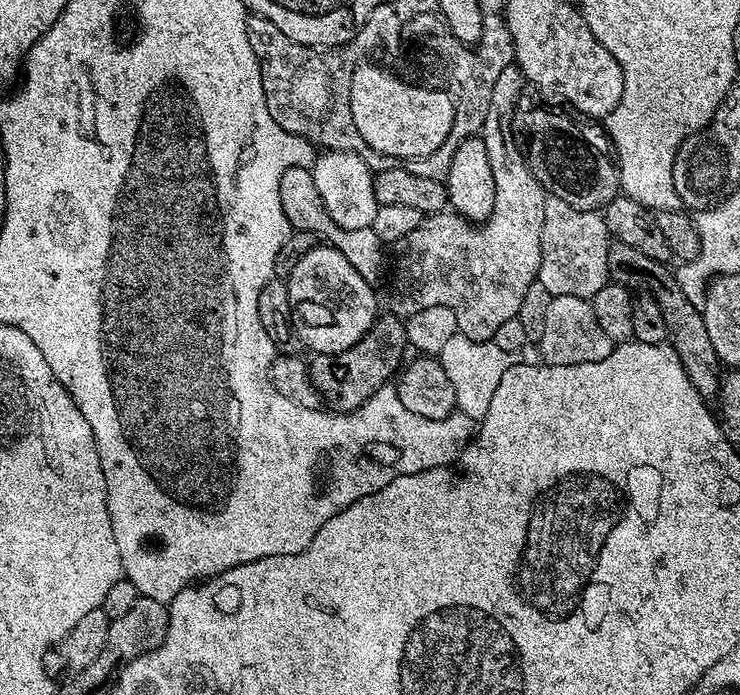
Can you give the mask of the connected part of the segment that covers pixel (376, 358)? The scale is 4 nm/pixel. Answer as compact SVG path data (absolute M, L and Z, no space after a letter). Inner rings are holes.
M380 314L368 333L354 342L352 348L313 355L313 360L307 361L308 373L325 405L333 404L336 407L333 409L340 414L352 412L363 406L380 387L397 375L398 369L406 360L404 351L409 351L409 348L405 321L399 316Z

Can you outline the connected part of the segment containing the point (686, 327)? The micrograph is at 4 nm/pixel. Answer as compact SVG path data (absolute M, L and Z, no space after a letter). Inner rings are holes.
M612 240L608 245L606 254L606 266L608 267L609 277L615 283L624 285L629 290L641 288L644 292L649 292L656 299L656 304L660 307L660 312L664 315L664 328L670 335L676 336L681 332L682 335L671 341L672 349L680 356L682 366L690 378L690 382L698 390L698 394L705 398L715 397L720 390L722 379L722 365L714 355L714 346L702 334L706 330L704 313L695 304L691 304L682 294L678 286L675 275L671 271L667 272L665 265L654 258L646 258L646 254L638 254L638 250L626 246L626 242Z

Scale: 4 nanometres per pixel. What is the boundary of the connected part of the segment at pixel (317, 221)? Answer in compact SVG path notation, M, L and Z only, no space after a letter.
M311 168L286 170L286 174L282 174L282 182L278 186L278 198L282 202L282 214L286 214L292 229L297 232L315 232L323 239L325 236L328 239L325 241L342 254L346 254L346 258L354 266L354 270L358 270L358 274L362 274L362 278L366 278L370 282L376 282L376 279L383 274L385 244L378 238L378 234L374 234L372 227L362 230L345 230L333 222L330 214L326 214L326 206L318 194L318 186L314 186Z

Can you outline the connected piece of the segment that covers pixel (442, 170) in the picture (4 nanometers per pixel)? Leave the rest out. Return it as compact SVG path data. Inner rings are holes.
M487 32L487 35L483 36L478 54L469 56L467 65L461 65L452 72L456 85L452 95L454 122L448 135L449 140L434 154L430 154L422 160L407 161L406 166L410 170L410 174L434 180L444 180L447 177L454 150L458 150L458 146L462 146L462 142L466 142L466 138L479 136L483 133L486 114L490 110L490 94L494 91L494 81L498 78L498 74L502 74L502 70L506 70L506 66L513 63L510 34L508 32Z

